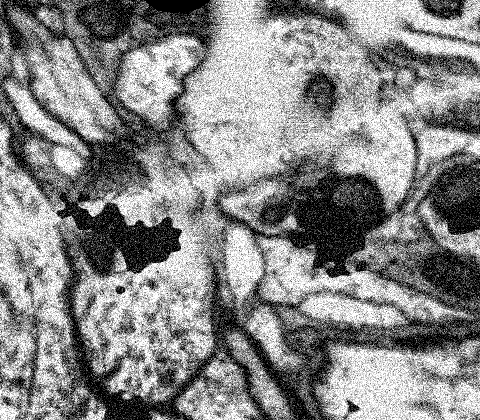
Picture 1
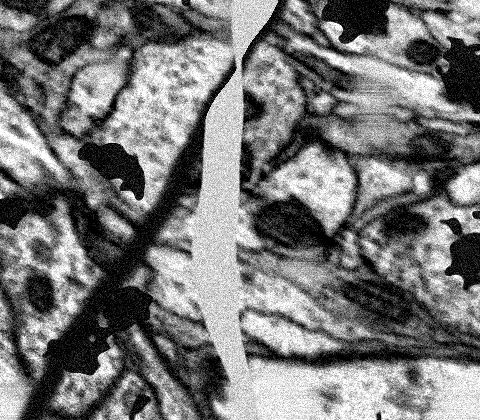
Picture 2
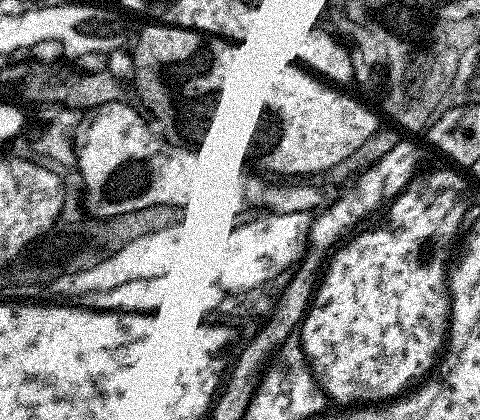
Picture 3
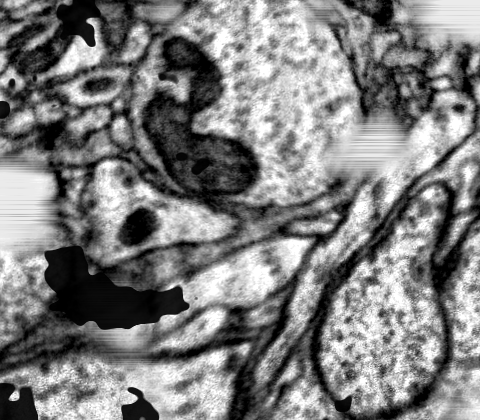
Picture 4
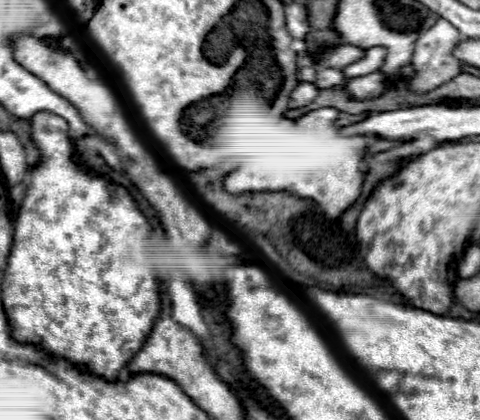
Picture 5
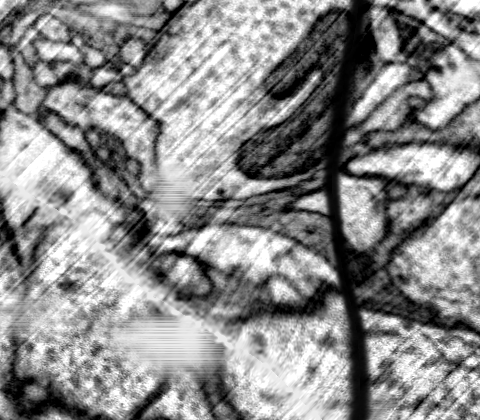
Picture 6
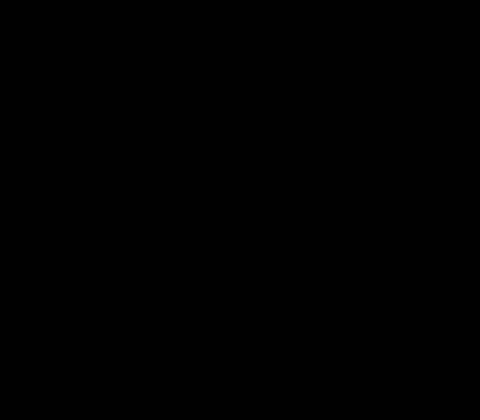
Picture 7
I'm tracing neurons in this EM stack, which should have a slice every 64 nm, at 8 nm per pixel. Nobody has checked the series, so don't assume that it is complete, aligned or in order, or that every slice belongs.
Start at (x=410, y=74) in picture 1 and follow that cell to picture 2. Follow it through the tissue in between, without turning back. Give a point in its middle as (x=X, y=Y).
(x=321, y=104)

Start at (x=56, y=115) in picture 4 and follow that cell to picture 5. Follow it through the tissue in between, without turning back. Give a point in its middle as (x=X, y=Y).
(x=374, y=21)

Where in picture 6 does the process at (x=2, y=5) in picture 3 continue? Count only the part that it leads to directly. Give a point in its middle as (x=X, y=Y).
(x=454, y=83)

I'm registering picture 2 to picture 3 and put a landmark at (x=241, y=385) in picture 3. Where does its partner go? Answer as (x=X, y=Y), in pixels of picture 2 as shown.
(x=179, y=414)

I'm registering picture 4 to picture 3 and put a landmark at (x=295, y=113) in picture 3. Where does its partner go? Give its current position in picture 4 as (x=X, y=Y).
(x=265, y=141)

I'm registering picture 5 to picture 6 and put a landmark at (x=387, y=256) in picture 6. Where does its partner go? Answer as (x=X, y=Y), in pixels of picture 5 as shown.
(x=361, y=218)

